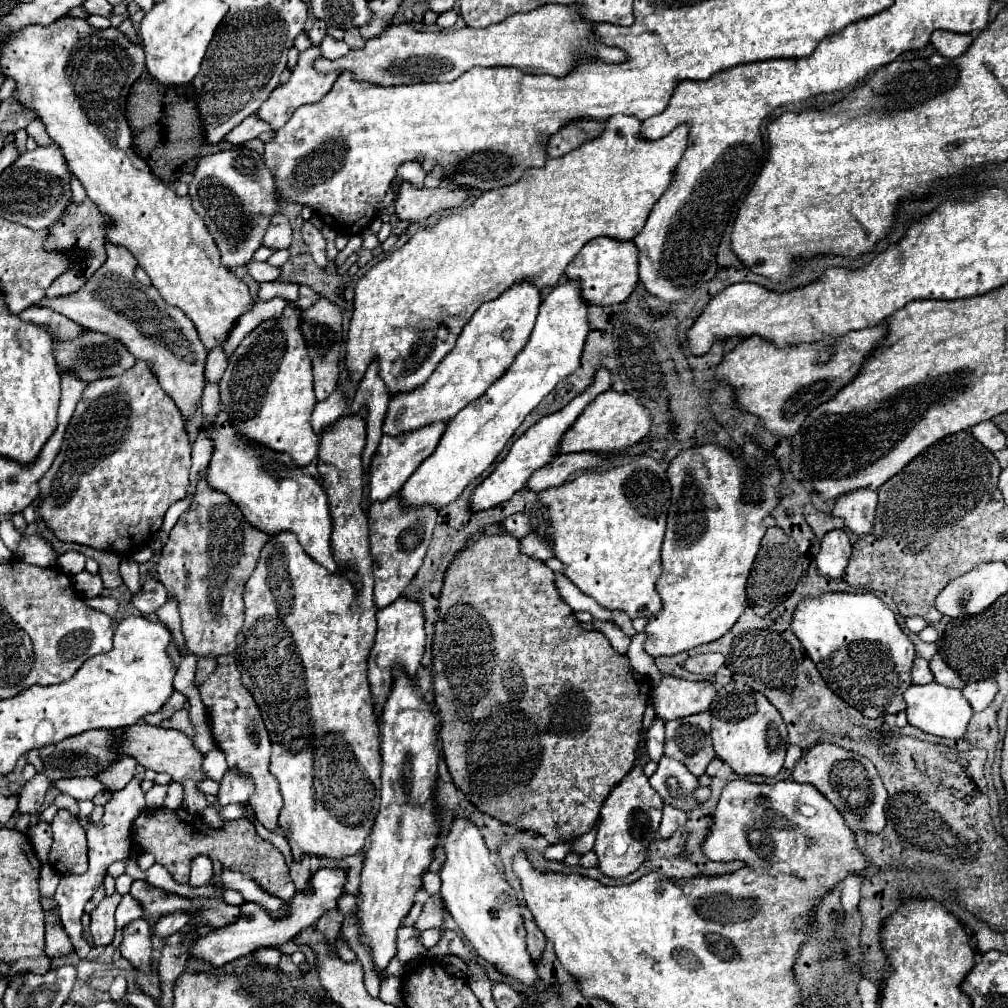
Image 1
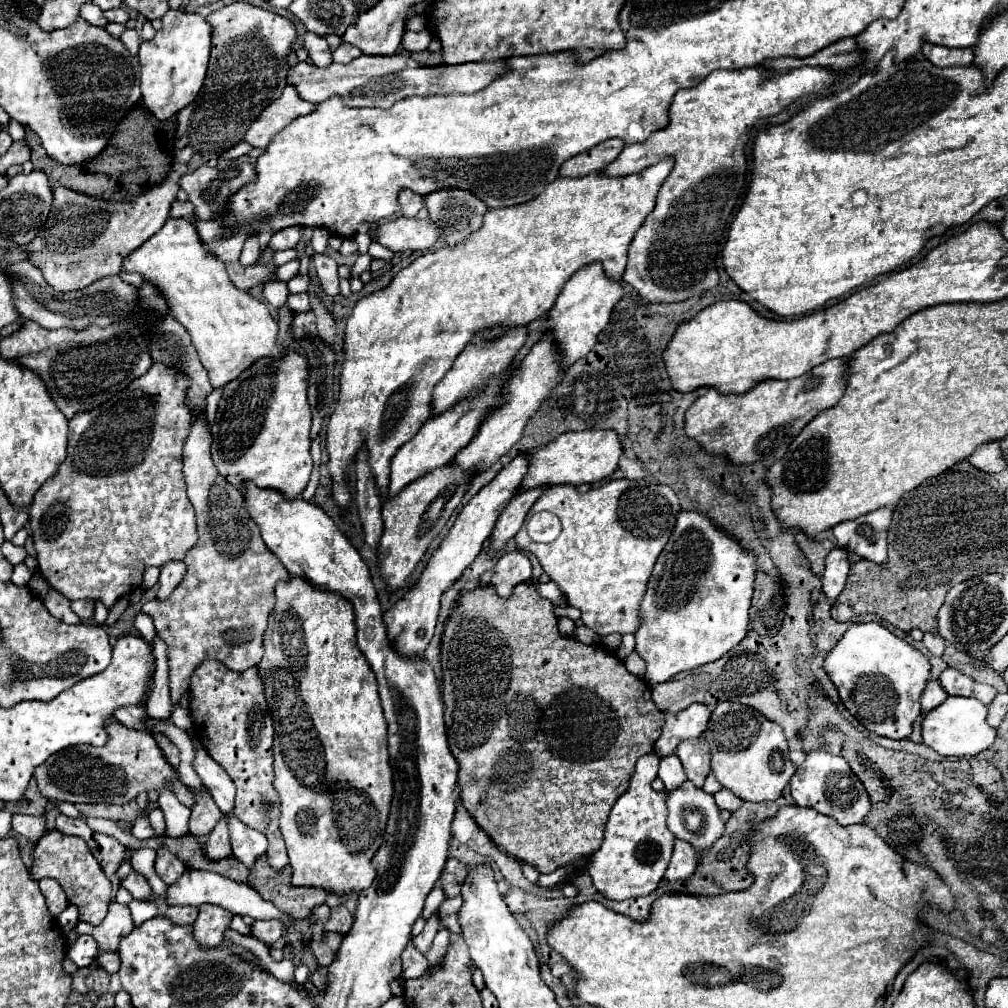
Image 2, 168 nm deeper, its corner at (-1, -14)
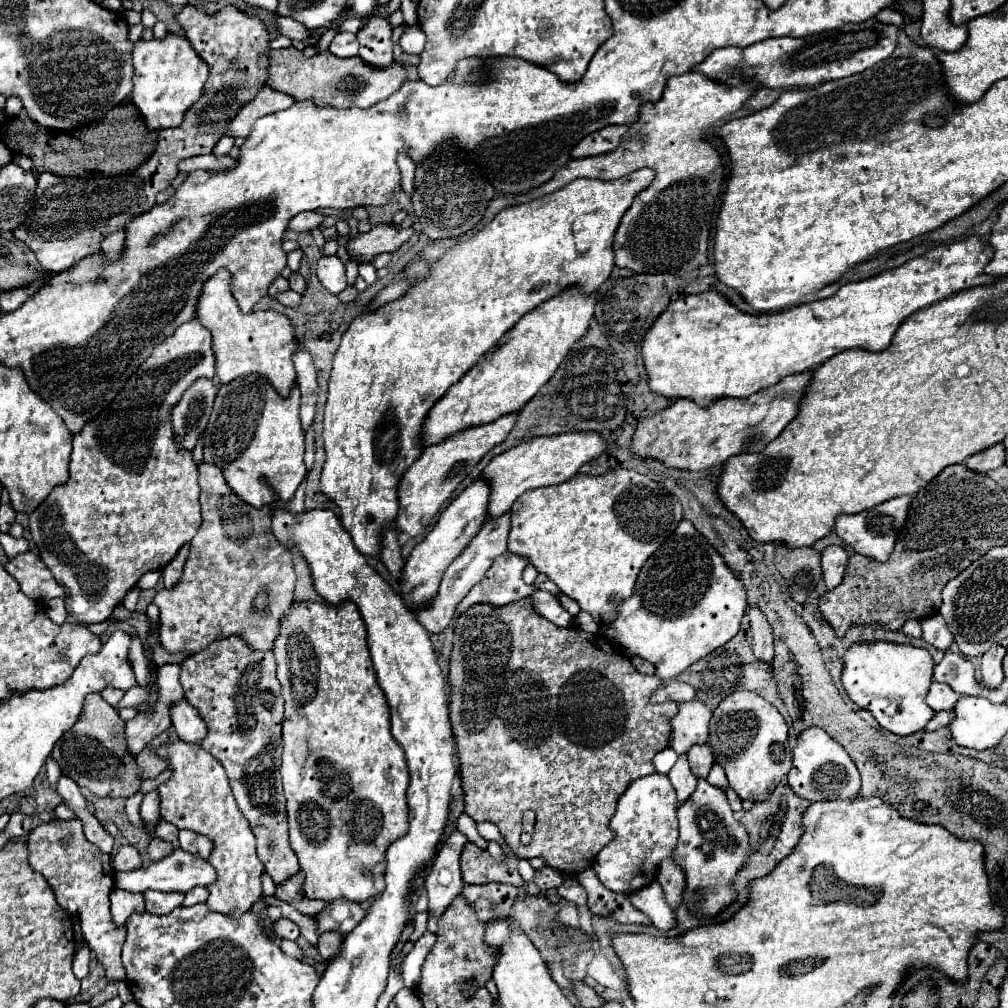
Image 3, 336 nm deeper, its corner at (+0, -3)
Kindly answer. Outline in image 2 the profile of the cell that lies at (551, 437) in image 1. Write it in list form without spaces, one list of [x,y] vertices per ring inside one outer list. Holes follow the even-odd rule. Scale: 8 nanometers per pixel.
[[[522,455],[514,457],[486,487],[482,487],[462,509],[456,523],[448,531],[448,535],[442,539],[440,547],[434,551],[430,561],[426,563],[420,579],[414,583],[414,587],[384,613],[384,621],[388,627],[388,637],[396,651],[402,655],[422,655],[428,647],[436,619],[440,613],[440,597],[446,593],[464,573],[464,569],[478,557],[478,553],[484,547],[484,541],[490,537],[494,523],[500,515],[500,511],[510,503],[510,499],[518,493],[520,481],[528,471],[528,457],[522,459]]]

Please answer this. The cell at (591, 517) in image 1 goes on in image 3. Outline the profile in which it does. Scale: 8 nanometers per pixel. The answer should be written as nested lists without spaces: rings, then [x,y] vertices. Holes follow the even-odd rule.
[[[613,470],[603,476],[577,474],[567,482],[523,492],[511,508],[509,550],[525,556],[539,572],[547,574],[563,594],[573,598],[581,610],[589,612],[599,626],[617,618],[621,600],[633,594],[637,574],[645,560],[663,544],[665,536],[677,528],[683,512],[677,496],[635,470]]]

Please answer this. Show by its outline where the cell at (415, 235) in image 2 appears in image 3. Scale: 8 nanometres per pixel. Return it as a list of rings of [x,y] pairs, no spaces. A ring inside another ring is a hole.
[[[389,222],[389,224],[375,224],[369,232],[349,238],[347,252],[355,260],[363,258],[365,262],[369,262],[375,254],[399,250],[413,234],[415,234],[413,226],[401,228],[401,226],[395,226],[393,222]]]

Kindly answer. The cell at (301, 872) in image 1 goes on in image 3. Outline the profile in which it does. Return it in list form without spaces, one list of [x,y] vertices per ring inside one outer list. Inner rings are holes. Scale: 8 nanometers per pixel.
[[[323,932],[319,936],[317,942],[317,952],[323,960],[327,960],[329,956],[333,956],[333,952],[337,952],[337,944],[341,944],[341,934],[339,932]]]

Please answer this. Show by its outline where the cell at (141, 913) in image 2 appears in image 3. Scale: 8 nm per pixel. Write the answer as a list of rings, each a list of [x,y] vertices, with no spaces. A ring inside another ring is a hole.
[[[147,890],[143,896],[145,896],[145,910],[151,914],[169,914],[173,908],[181,906],[183,902],[183,894],[179,892]]]

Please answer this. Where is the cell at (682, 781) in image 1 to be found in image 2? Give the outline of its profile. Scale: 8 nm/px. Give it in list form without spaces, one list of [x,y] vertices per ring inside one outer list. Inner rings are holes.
[[[686,781],[682,787],[674,789],[668,793],[668,827],[670,831],[674,833],[676,839],[682,839],[682,841],[688,841],[696,855],[698,855],[698,863],[700,863],[700,853],[710,849],[720,837],[722,837],[722,831],[724,831],[724,821],[720,817],[720,809],[718,805],[714,803],[714,797],[698,787],[694,787],[690,781]]]

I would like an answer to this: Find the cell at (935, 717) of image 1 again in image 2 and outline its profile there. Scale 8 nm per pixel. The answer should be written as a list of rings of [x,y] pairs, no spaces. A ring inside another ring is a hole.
[[[948,697],[940,707],[924,713],[924,723],[922,723],[924,743],[930,745],[936,753],[946,757],[974,757],[986,751],[996,739],[996,729],[986,723],[986,715],[988,707],[978,699]]]

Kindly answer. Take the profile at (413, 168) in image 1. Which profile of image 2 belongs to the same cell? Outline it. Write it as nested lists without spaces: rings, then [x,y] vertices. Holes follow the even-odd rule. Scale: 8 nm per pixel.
[[[402,191],[398,201],[400,201],[404,217],[416,217],[416,213],[422,209],[422,195],[414,191]]]

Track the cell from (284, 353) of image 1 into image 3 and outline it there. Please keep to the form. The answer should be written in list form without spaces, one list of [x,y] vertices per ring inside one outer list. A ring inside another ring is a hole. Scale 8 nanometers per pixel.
[[[259,374],[237,378],[219,388],[205,432],[205,462],[217,464],[233,492],[247,504],[261,508],[271,504],[275,494],[287,502],[307,476],[303,462],[305,432],[299,420],[297,386],[283,398],[271,382]],[[261,476],[265,476],[267,482],[261,482]]]

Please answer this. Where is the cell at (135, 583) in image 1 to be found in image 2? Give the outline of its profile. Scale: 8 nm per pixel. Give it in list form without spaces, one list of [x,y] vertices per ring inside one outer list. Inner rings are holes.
[[[140,615],[140,617],[136,617],[136,629],[140,631],[140,635],[146,635],[146,643],[150,643],[152,645],[152,641],[154,641],[154,637],[156,637],[156,629],[154,629],[154,623],[152,623],[152,619],[150,617],[146,617],[146,615]]]

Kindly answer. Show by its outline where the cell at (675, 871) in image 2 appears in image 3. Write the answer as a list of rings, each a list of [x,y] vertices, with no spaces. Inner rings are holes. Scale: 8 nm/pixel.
[[[669,858],[669,860],[665,860],[665,864],[661,864],[661,872],[657,874],[657,882],[663,888],[665,900],[669,902],[669,906],[677,908],[679,902],[683,900],[685,870],[673,858]]]

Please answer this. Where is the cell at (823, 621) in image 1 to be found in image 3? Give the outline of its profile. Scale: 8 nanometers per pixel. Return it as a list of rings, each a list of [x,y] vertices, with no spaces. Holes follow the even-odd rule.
[[[855,642],[847,648],[843,656],[843,672],[841,682],[849,694],[849,698],[863,710],[871,712],[881,728],[889,730],[897,736],[909,736],[925,728],[925,724],[931,720],[933,710],[925,704],[925,696],[931,684],[933,676],[933,658],[925,648],[917,648],[911,644],[897,644],[897,642]]]

